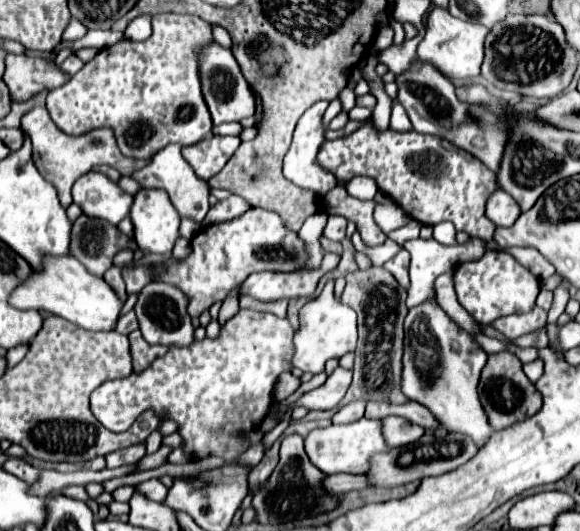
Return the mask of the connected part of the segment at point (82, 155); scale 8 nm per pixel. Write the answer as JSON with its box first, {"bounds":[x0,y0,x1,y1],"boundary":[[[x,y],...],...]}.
{"bounds":[21,109,149,207],"boundary":[[[33,109],[29,111],[23,119],[21,119],[21,129],[25,133],[29,133],[31,137],[31,143],[33,143],[33,163],[37,165],[39,173],[45,175],[45,179],[49,183],[55,185],[57,189],[57,195],[59,195],[59,201],[63,207],[69,207],[71,205],[71,187],[73,183],[89,173],[93,167],[101,167],[101,165],[109,165],[109,167],[115,167],[121,175],[131,175],[133,171],[141,169],[143,165],[147,165],[149,161],[137,161],[137,159],[129,159],[125,157],[119,149],[117,149],[117,143],[115,143],[115,137],[113,137],[113,131],[111,129],[93,129],[85,135],[79,135],[79,137],[71,137],[67,133],[63,133],[61,129],[57,129],[57,125],[53,125],[47,109]]]}

